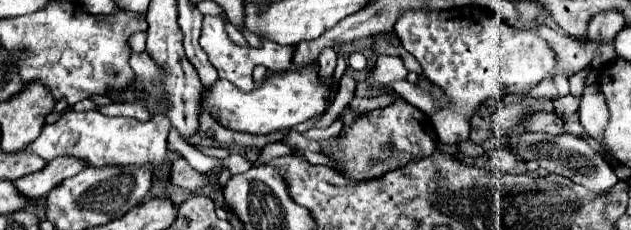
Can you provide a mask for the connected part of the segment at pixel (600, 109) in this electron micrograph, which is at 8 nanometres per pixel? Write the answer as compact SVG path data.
M587 86L581 104L579 104L579 118L585 130L595 138L601 140L601 134L609 122L609 110L605 104L605 98L597 86Z

